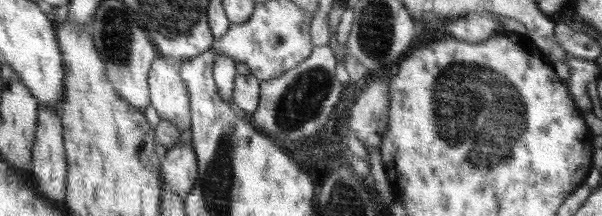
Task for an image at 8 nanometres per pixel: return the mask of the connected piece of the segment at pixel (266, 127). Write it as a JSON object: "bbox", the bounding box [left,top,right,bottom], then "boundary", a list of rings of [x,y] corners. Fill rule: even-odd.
{"bbox":[250,43,344,143],"boundary":[[[328,43],[314,45],[302,63],[287,69],[278,77],[259,82],[260,99],[256,111],[250,117],[252,124],[274,143],[296,141],[300,137],[310,137],[322,130],[333,117],[344,87],[336,79],[336,62]]]}

